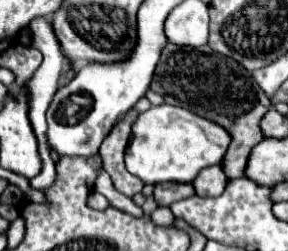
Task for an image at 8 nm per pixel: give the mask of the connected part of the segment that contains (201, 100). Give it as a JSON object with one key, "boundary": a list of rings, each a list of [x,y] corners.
{"boundary":[[[166,44],[160,62],[154,70],[154,80],[150,88],[156,94],[160,94],[164,102],[192,110],[194,114],[222,126],[232,136],[232,142],[222,160],[222,170],[228,178],[242,176],[252,146],[264,140],[258,122],[270,108],[270,100],[258,88],[248,70],[244,70],[232,58],[212,52],[208,46],[192,48],[192,46]]]}

